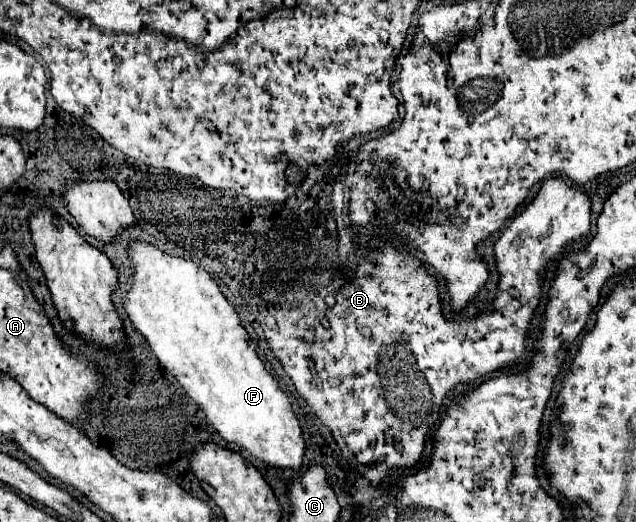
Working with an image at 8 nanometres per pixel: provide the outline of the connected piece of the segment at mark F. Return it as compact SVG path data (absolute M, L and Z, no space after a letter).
M131 239L127 243L127 257L131 269L131 289L123 299L123 307L133 327L151 345L159 363L181 383L187 395L201 405L209 423L227 443L241 447L265 465L293 471L301 469L305 441L293 405L261 363L249 333L243 329L233 305L223 297L211 275L207 275L197 263L171 257L141 239Z

